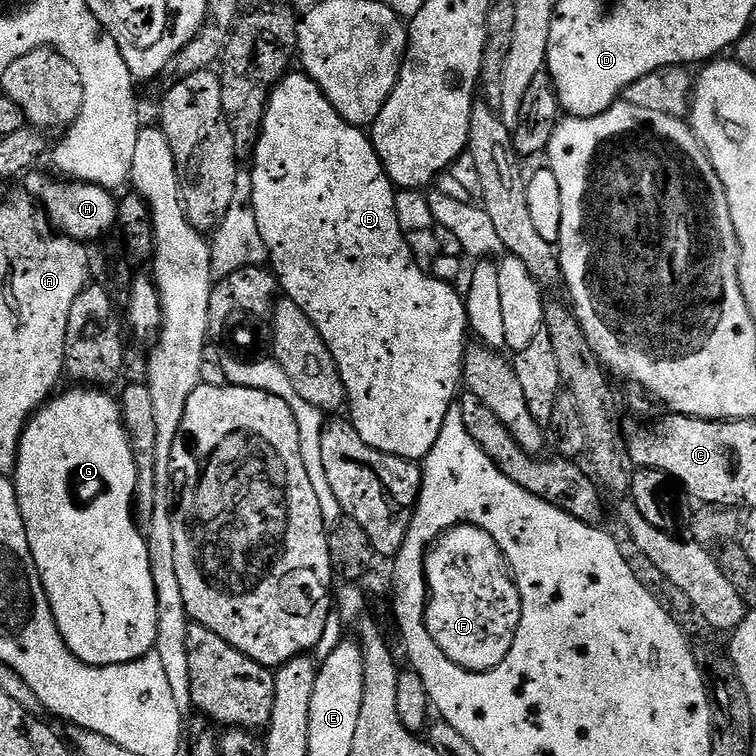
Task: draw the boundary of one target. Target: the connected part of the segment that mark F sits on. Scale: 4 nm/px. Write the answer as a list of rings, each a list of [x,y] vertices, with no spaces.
[[[460,524],[456,528],[450,528],[429,548],[428,555],[424,558],[424,579],[428,585],[428,605],[424,621],[428,627],[430,638],[434,638],[438,650],[442,650],[442,654],[446,654],[446,658],[450,658],[450,662],[471,672],[489,672],[494,666],[501,664],[506,658],[506,654],[510,654],[510,646],[514,646],[514,638],[522,618],[522,602],[520,601],[520,591],[516,589],[516,581],[498,542],[494,542],[494,538],[490,538],[490,534],[486,534],[486,530],[475,528],[472,524]]]

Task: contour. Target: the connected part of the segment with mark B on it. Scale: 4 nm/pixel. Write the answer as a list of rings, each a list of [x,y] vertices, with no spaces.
[[[289,71],[288,75],[273,88],[272,96],[266,106],[260,137],[256,143],[256,151],[250,163],[252,163],[250,165],[252,209],[258,222],[258,234],[262,234],[262,242],[268,251],[268,260],[276,263],[274,271],[283,295],[292,299],[308,313],[310,322],[322,334],[338,366],[338,374],[348,395],[346,408],[347,411],[352,411],[350,413],[352,425],[358,430],[358,434],[362,434],[362,442],[366,442],[366,446],[403,460],[423,461],[434,446],[434,442],[438,442],[442,422],[446,422],[446,414],[454,406],[454,401],[462,388],[464,354],[470,340],[468,305],[465,297],[461,293],[460,296],[456,293],[454,285],[447,284],[444,280],[435,280],[431,276],[433,274],[431,271],[420,268],[407,244],[406,233],[399,226],[398,214],[395,213],[397,189],[386,174],[371,139],[361,129],[355,128],[353,124],[341,118],[338,110],[334,110],[334,106],[326,98],[326,94],[322,94],[319,86],[309,76],[305,76],[303,71]]]

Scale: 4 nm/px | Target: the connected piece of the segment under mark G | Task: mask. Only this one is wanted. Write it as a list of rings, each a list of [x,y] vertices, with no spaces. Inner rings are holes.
[[[72,386],[69,392],[61,391],[53,395],[48,403],[29,420],[28,425],[24,427],[24,433],[18,446],[18,458],[16,459],[16,471],[14,473],[14,483],[16,485],[16,497],[18,498],[18,510],[22,514],[22,522],[26,526],[26,542],[30,542],[30,554],[34,554],[34,566],[38,566],[38,574],[42,578],[42,586],[46,590],[46,598],[52,607],[54,618],[58,622],[58,630],[66,642],[66,646],[74,653],[78,659],[87,664],[128,664],[131,660],[137,660],[143,656],[149,655],[156,647],[158,638],[158,594],[154,590],[154,574],[150,572],[150,554],[148,553],[147,539],[142,538],[142,533],[136,529],[134,523],[134,497],[136,494],[136,459],[132,453],[132,443],[128,437],[128,431],[124,429],[124,419],[120,413],[120,401],[115,395],[111,396],[111,391],[101,390],[96,386]]]

